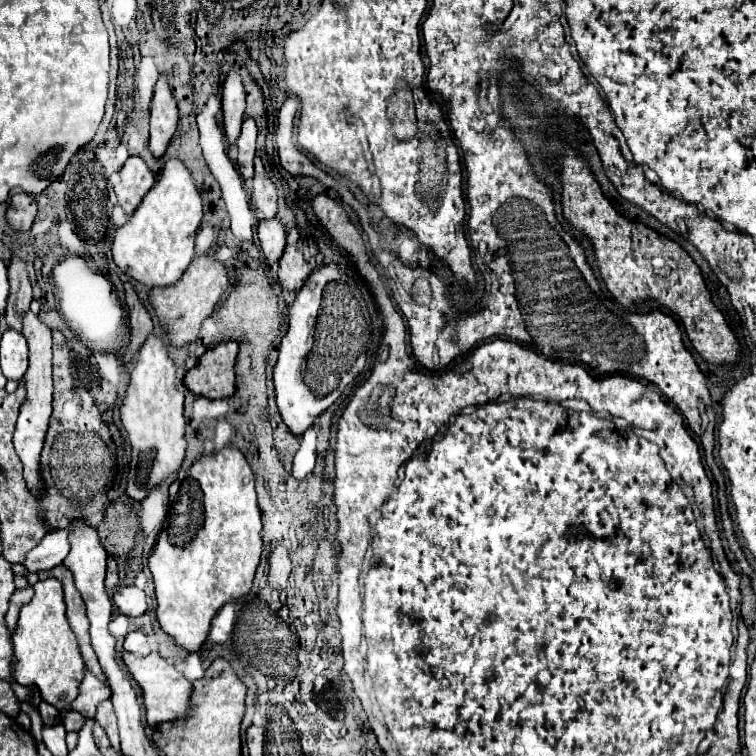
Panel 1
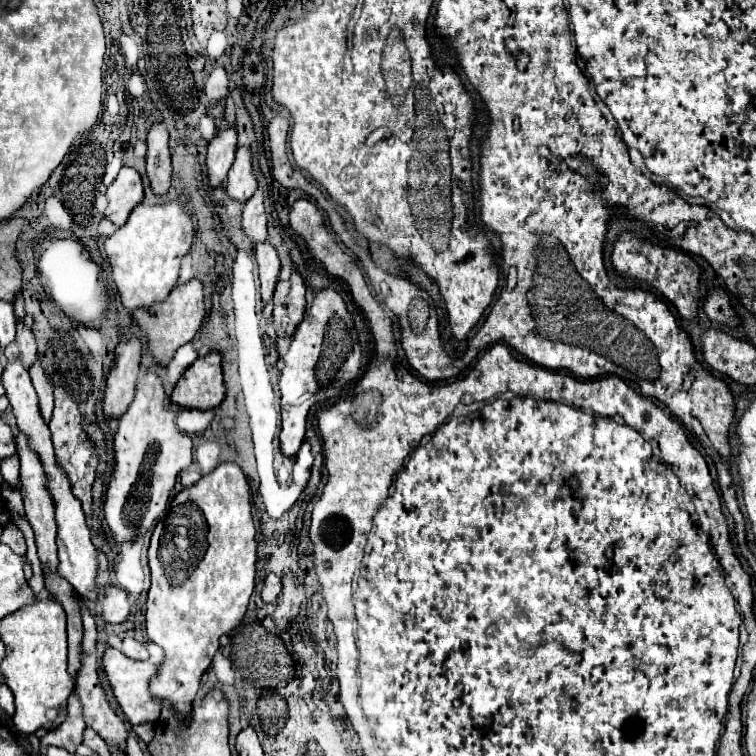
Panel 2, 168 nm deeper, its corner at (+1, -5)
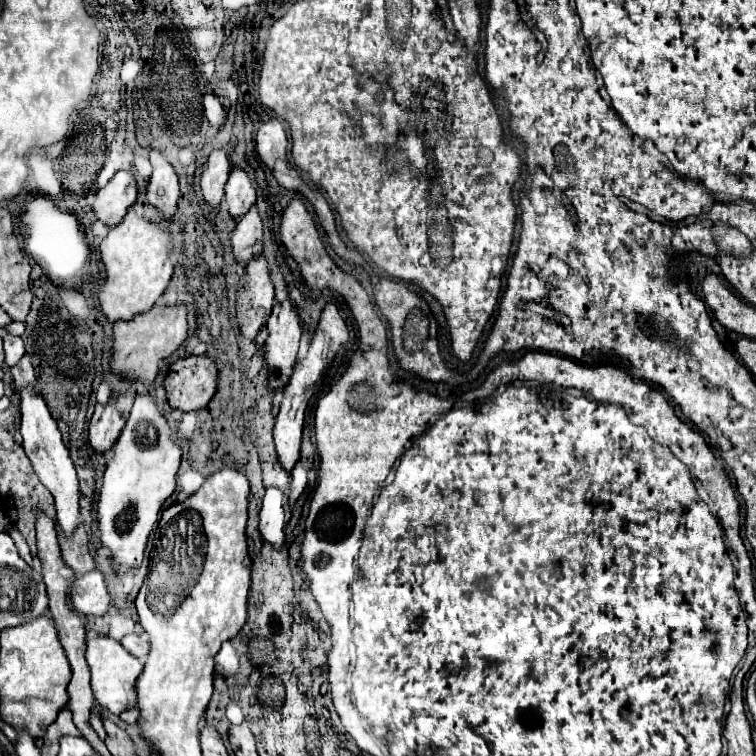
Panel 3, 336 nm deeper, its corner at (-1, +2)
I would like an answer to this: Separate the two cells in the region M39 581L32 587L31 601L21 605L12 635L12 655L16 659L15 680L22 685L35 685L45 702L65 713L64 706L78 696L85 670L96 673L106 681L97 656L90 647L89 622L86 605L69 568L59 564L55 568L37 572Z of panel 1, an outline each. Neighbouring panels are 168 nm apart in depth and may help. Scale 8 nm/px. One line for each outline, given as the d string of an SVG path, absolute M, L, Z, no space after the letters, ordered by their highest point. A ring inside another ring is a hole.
M59 564L50 570L37 572L37 576L39 576L39 580L57 578L57 580L61 581L64 591L67 620L77 636L79 649L81 649L86 669L96 673L100 677L100 680L106 681L105 673L102 672L97 656L93 648L90 647L90 625L86 616L86 605L79 590L75 586L75 579L72 572L65 565Z
M57 578L39 580L33 587L31 601L21 605L12 635L12 655L16 659L15 680L22 685L35 685L45 702L65 713L64 706L78 696L85 677L85 661L77 636L67 620L64 591Z

